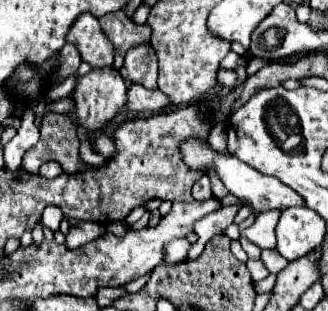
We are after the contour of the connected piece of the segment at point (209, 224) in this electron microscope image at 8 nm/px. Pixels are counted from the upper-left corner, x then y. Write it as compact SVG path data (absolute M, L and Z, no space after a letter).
M222 207L220 211L216 211L216 215L206 215L204 219L200 219L200 223L196 223L196 235L198 240L192 245L186 259L197 259L202 251L204 245L214 237L214 235L224 235L224 231L232 225L234 215L240 207Z

